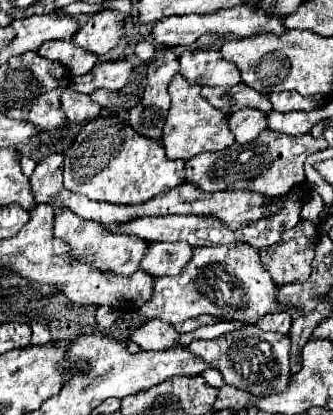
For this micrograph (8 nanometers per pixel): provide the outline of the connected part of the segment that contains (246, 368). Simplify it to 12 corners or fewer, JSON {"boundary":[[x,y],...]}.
{"boundary":[[243,326],[189,352],[257,396],[289,384],[289,336]]}

